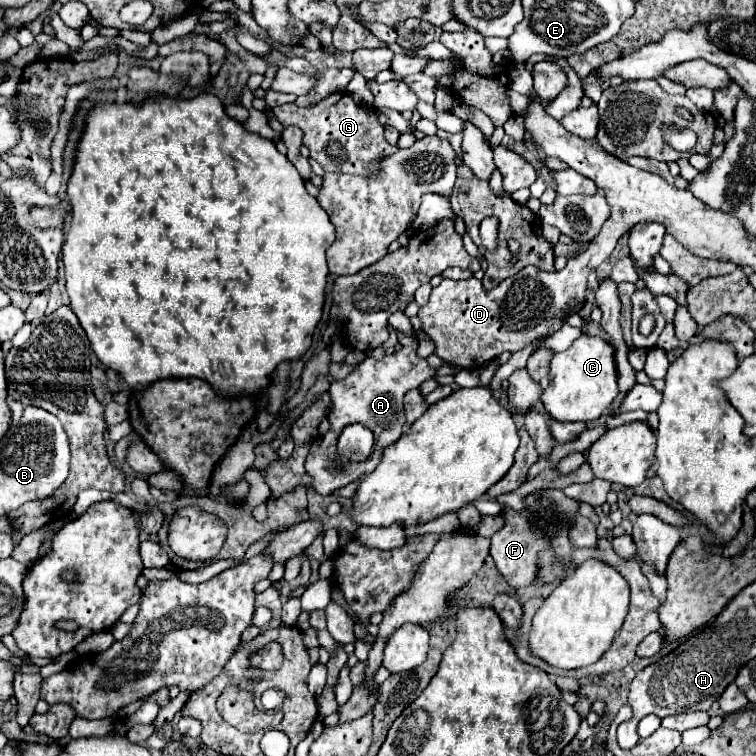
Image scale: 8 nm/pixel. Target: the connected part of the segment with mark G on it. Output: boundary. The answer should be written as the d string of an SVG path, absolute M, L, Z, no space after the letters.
M346 92L330 94L318 104L300 108L294 102L272 108L274 116L284 126L300 126L304 132L304 144L310 148L310 156L322 164L326 172L346 172L346 174L368 174L366 170L372 162L386 154L394 154L398 148L388 144L384 138L384 126L378 122L378 112L368 106L360 106Z

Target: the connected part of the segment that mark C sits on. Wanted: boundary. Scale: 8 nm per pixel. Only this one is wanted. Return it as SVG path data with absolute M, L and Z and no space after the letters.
M582 334L574 344L554 354L550 362L550 386L542 392L542 412L560 422L586 422L602 416L620 394L618 368L612 344L600 336Z

